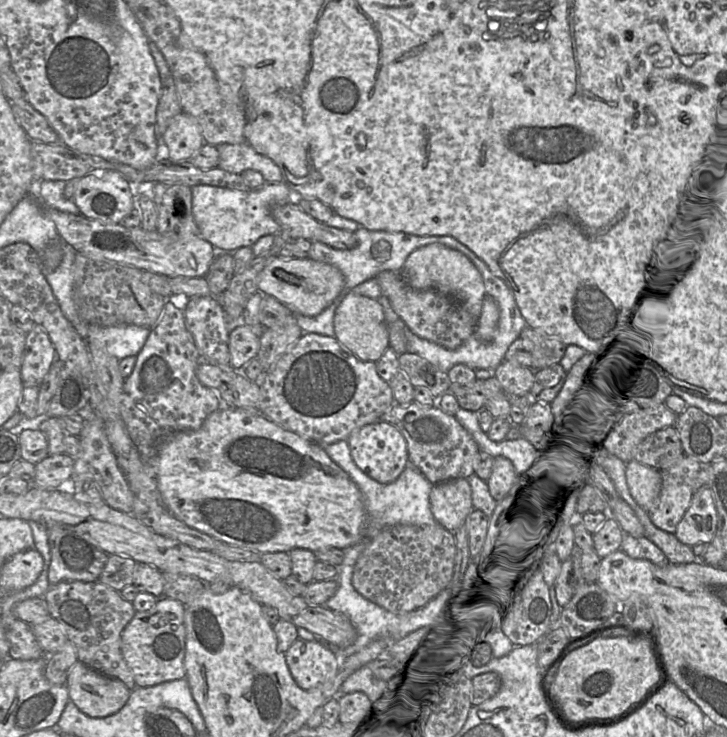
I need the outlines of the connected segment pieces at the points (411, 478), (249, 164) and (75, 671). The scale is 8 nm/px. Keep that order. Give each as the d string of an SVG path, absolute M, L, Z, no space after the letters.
M347 440L323 446L327 455L338 464L360 489L365 505L365 523L362 536L367 545L385 528L394 525L433 525L437 521L430 505L431 482L415 467L407 465L399 477L391 483L382 484L369 477L357 467L350 453Z
M247 142L241 144L219 144L218 167L230 173L241 174L245 170L256 170L267 183L284 182L284 174L269 157L258 153Z
M79 661L70 668L65 685L69 700L93 718L117 713L131 692L122 681L105 676Z

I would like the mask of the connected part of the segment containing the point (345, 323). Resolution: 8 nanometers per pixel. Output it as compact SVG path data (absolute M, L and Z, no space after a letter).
M350 291L337 307L333 322L335 338L363 361L377 362L389 347L388 324L377 299Z

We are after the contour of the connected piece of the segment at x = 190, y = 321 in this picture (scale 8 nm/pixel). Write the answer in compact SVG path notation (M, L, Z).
M214 295L191 297L183 314L185 327L192 335L200 357L209 364L228 367L231 324L219 299Z

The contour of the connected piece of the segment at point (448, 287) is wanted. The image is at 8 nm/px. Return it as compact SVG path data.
M440 243L422 246L407 257L400 274L415 289L433 289L462 303L478 322L486 295L484 281L471 259L459 250Z

